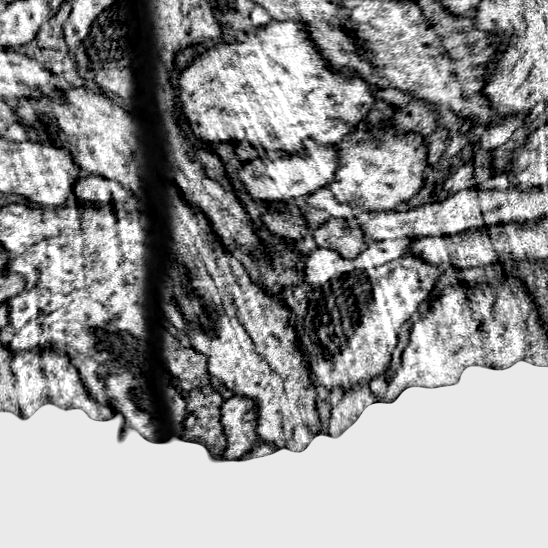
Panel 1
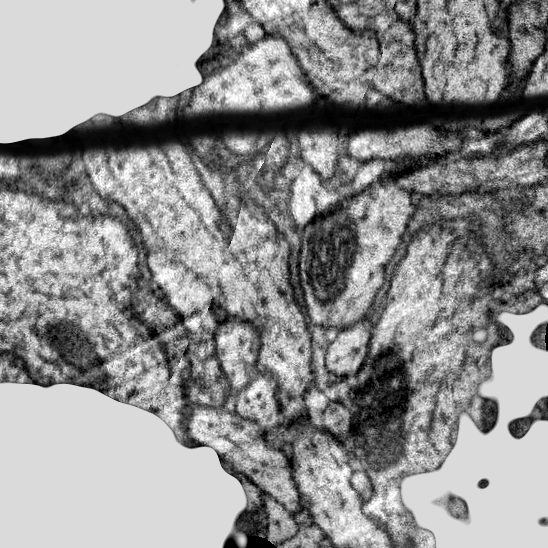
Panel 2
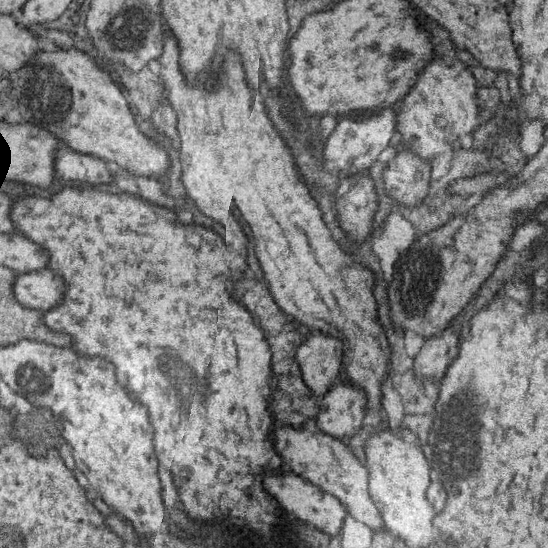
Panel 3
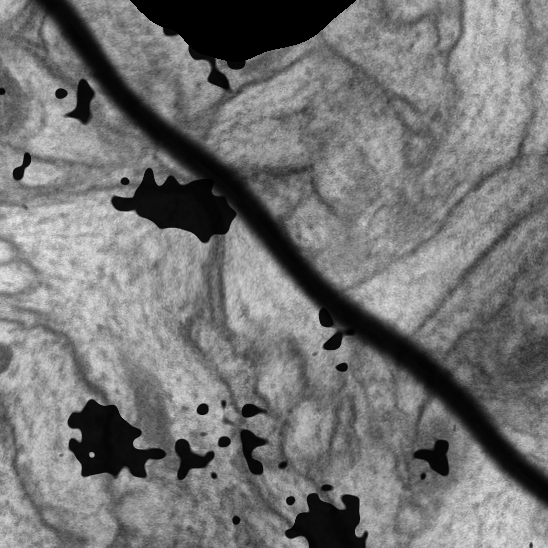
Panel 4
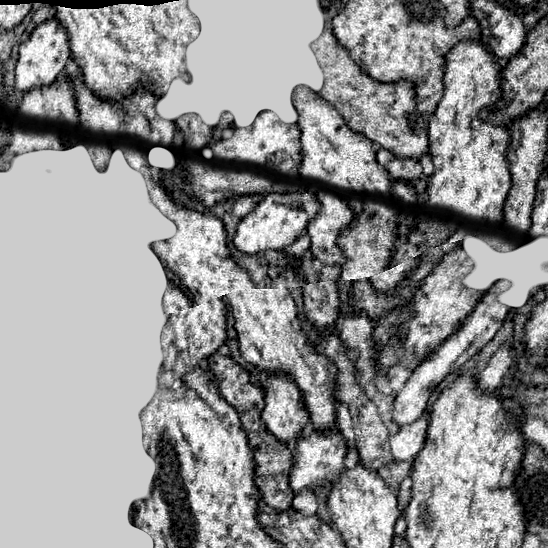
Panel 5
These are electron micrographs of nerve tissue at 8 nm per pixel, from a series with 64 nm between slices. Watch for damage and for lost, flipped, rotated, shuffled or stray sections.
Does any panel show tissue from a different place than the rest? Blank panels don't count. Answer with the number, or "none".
none

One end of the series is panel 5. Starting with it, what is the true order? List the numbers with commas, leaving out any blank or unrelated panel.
5, 4, 3, 2, 1

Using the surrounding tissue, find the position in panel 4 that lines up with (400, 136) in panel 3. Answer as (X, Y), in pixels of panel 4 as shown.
(318, 196)

